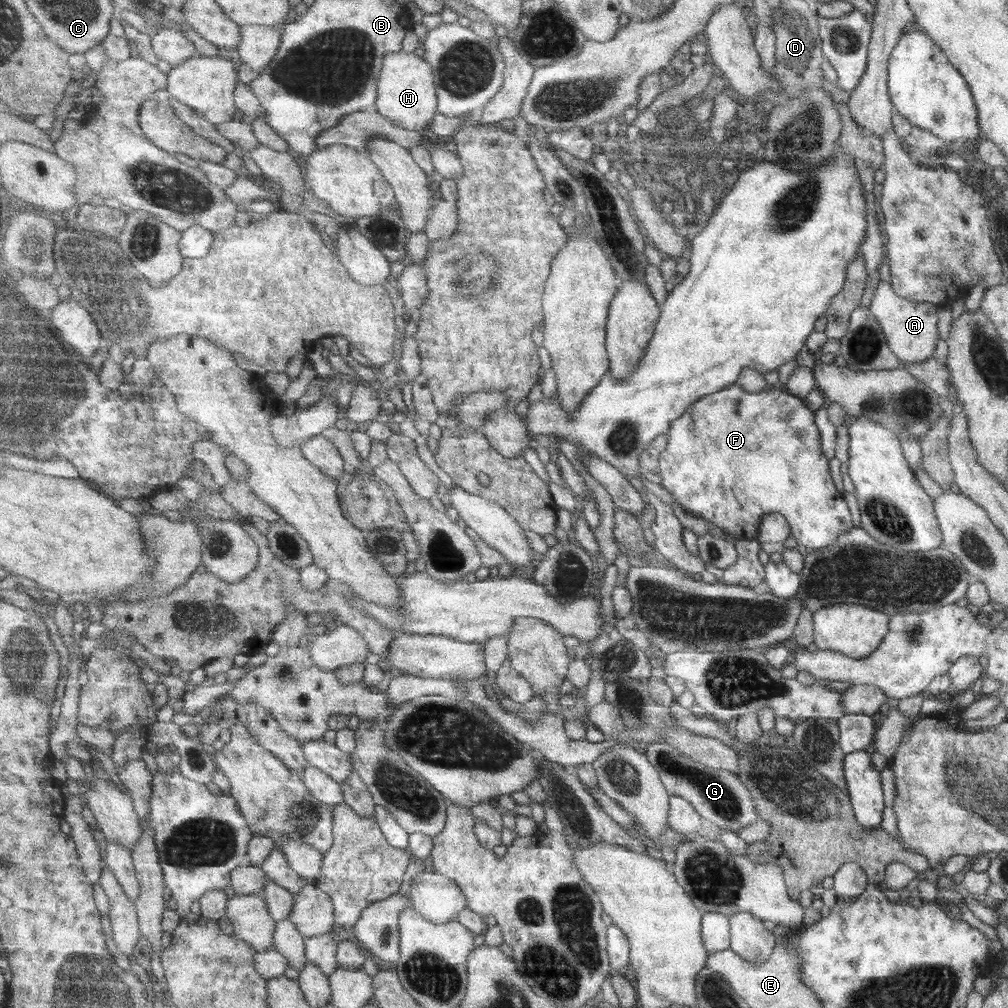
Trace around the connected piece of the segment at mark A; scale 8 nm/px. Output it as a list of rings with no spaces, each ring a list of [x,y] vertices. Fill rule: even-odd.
[[[878,280],[868,305],[870,313],[881,327],[886,345],[900,362],[919,362],[932,356],[937,332],[936,306],[925,302],[913,302],[901,298],[891,290],[888,281]]]

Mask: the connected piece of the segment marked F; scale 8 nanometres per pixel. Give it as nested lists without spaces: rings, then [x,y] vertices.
[[[735,383],[726,386],[724,389],[718,390],[716,393],[708,394],[699,400],[692,402],[689,408],[676,421],[672,422],[668,434],[668,448],[661,453],[660,469],[664,482],[662,486],[665,490],[685,508],[689,510],[691,516],[701,518],[709,524],[713,524],[715,528],[719,528],[721,532],[725,532],[727,536],[734,540],[752,540],[756,539],[757,530],[759,529],[762,517],[767,514],[777,513],[787,522],[790,530],[790,536],[795,539],[797,544],[802,545],[808,550],[817,550],[831,546],[837,536],[841,536],[843,532],[847,532],[852,528],[850,513],[846,503],[843,501],[842,494],[837,492],[832,484],[831,475],[827,467],[827,459],[820,449],[820,436],[817,427],[814,425],[813,411],[807,409],[803,403],[803,399],[789,394],[782,384],[768,385],[768,388],[761,392],[750,393],[743,390]]]

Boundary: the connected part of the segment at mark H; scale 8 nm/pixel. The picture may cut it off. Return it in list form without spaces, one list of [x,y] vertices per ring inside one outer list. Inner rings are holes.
[[[404,51],[387,54],[377,90],[375,109],[401,128],[423,133],[429,129],[433,116],[438,113],[436,76],[431,64],[421,55]]]

